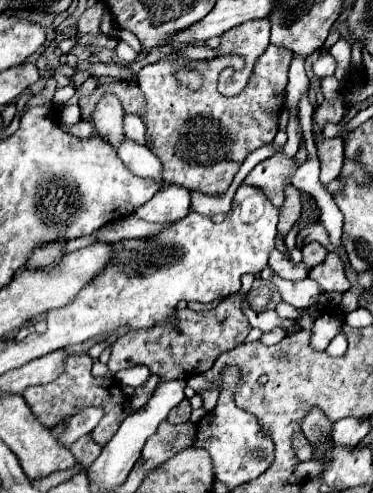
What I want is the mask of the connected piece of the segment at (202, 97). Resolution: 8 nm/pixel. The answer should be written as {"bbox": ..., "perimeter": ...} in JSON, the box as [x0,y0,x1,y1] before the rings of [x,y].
{"bbox":[138,45,292,195],"perimeter":[[[268,45],[264,55],[256,61],[248,87],[240,95],[224,101],[216,91],[218,73],[229,66],[243,68],[244,60],[240,56],[221,56],[212,61],[178,59],[178,65],[192,67],[204,75],[204,87],[196,93],[178,85],[174,79],[174,61],[144,65],[138,73],[138,85],[148,99],[142,121],[146,125],[146,137],[150,135],[150,149],[164,165],[164,183],[176,183],[208,195],[224,195],[244,159],[258,147],[272,143],[278,131],[278,115],[284,109],[290,59],[292,51]]]}

